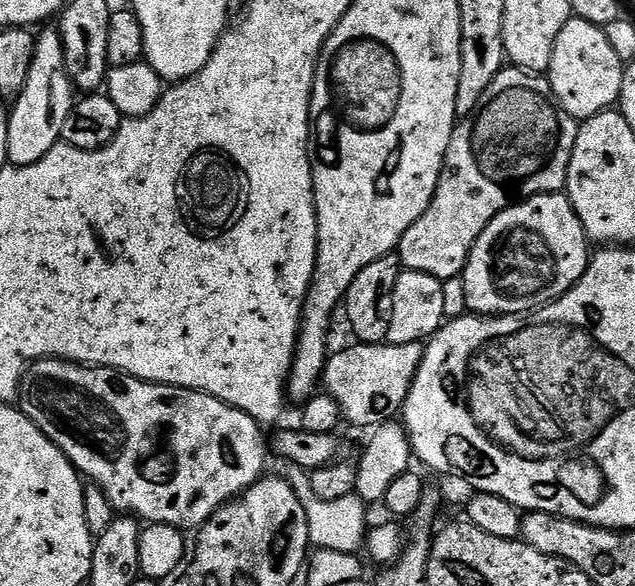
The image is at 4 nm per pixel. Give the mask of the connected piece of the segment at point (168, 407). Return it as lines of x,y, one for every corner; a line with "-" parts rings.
44,360
32,361
25,369
25,378
21,382
19,393
19,404
25,415
32,418
35,426
63,450
65,457
72,462
73,467
81,473
86,481
98,484
107,494
107,498
113,503
118,513
128,514
138,521
150,524
170,524
182,530
200,529
201,525
218,512
223,504
246,492
256,480
266,475
265,469
265,448
267,452
267,440
261,437
262,425
252,420
243,410
232,408
219,398
208,396
205,392
196,392
193,388
176,388
170,384
152,384
150,380
140,380
129,376
117,368
98,368
88,364
75,364
72,360

